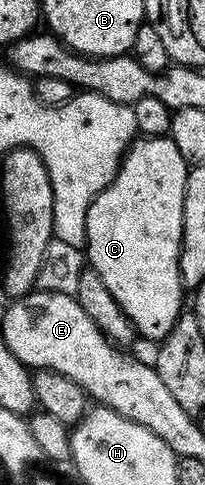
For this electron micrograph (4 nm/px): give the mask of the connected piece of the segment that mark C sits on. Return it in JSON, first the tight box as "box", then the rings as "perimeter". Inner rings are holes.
{"box":[84,137,189,341],"perimeter":[[[138,137],[129,144],[129,149],[126,151],[125,156],[122,157],[121,167],[115,173],[113,180],[97,194],[95,201],[91,205],[91,209],[87,209],[87,237],[85,238],[84,250],[87,252],[88,266],[93,267],[95,273],[99,273],[99,277],[103,277],[103,285],[107,285],[107,290],[111,293],[111,297],[115,297],[115,301],[119,301],[119,309],[123,309],[125,316],[133,322],[133,330],[140,338],[142,335],[143,338],[154,339],[154,341],[165,339],[167,333],[171,333],[175,321],[183,313],[183,307],[181,307],[181,294],[183,294],[183,288],[181,285],[179,257],[181,256],[181,234],[183,233],[185,182],[188,176],[189,167],[185,162],[183,153],[179,153],[179,149],[175,149],[175,141],[173,139],[168,137]]]}

